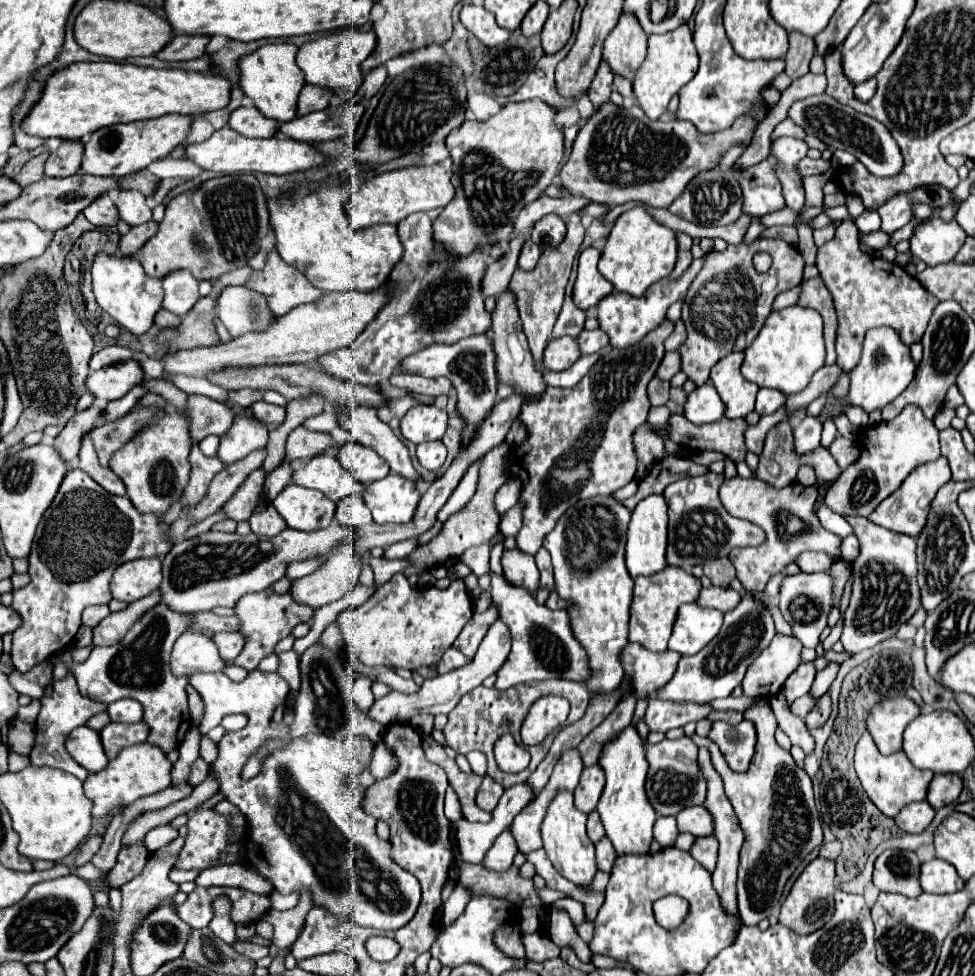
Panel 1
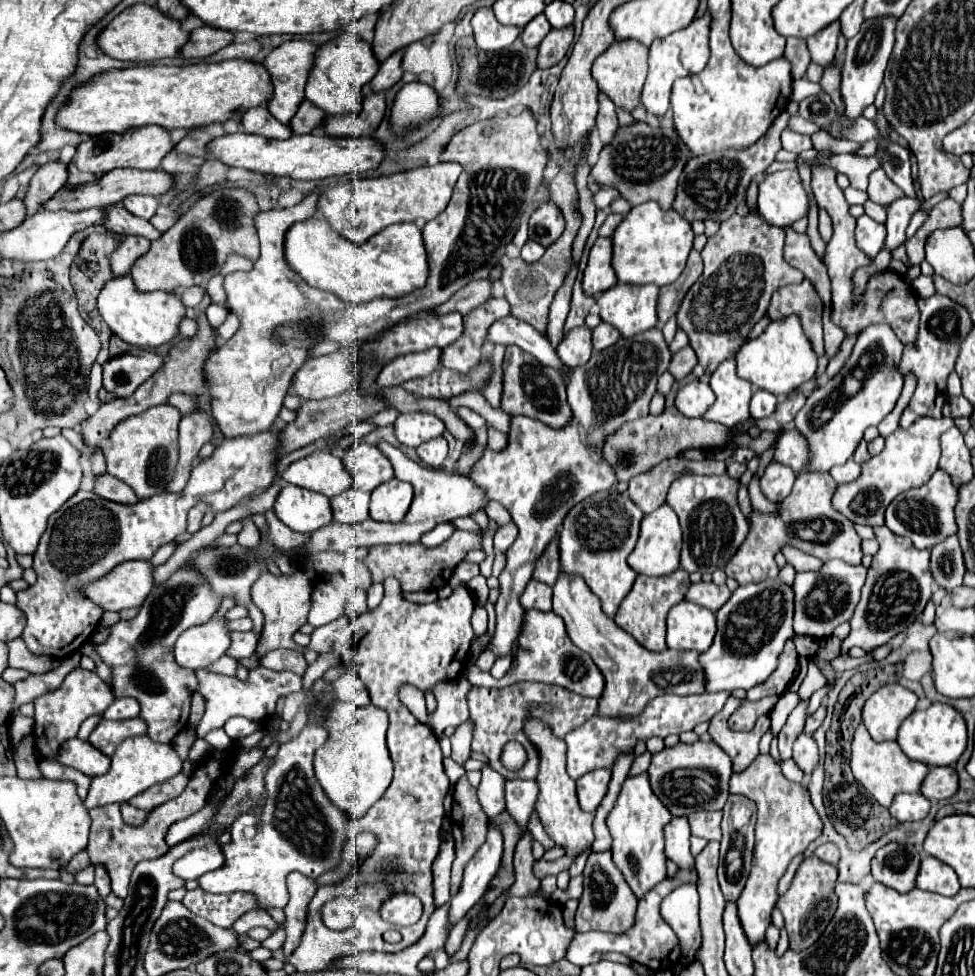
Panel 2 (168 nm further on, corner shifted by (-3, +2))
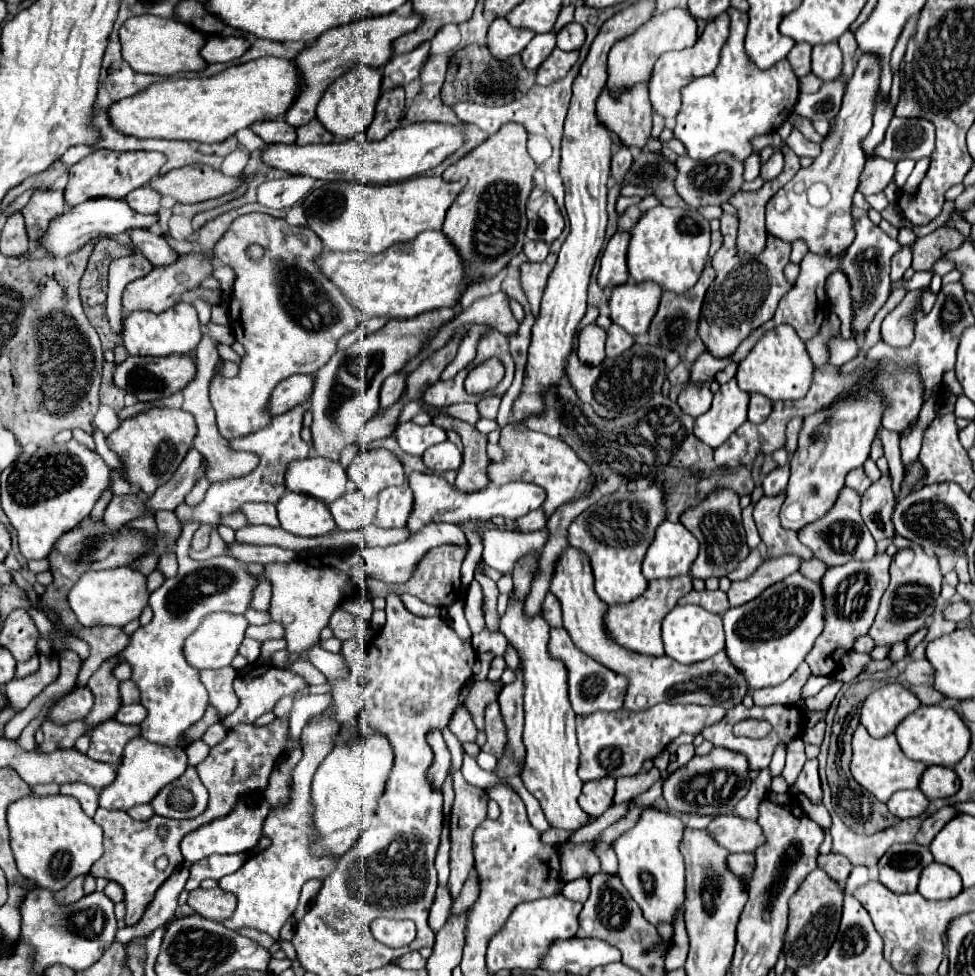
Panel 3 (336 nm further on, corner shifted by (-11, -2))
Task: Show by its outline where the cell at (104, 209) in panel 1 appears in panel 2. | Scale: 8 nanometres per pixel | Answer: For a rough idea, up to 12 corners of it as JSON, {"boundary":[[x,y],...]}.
{"boundary":[[125,208],[107,210],[105,228],[119,236],[161,236],[149,220]]}

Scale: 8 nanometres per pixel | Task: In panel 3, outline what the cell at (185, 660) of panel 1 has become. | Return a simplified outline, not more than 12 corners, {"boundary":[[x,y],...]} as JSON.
{"boundary":[[209,614],[183,646],[197,668],[223,668],[237,656],[247,620]]}

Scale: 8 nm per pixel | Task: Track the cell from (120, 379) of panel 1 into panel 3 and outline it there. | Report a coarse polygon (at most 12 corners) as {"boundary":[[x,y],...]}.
{"boundary":[[129,356],[115,386],[159,402],[195,376],[189,356]]}

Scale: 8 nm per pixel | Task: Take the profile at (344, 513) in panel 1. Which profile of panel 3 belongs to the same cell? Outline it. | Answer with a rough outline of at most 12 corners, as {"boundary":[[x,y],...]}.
{"boundary":[[353,490],[329,510],[341,530],[373,522],[377,500]]}

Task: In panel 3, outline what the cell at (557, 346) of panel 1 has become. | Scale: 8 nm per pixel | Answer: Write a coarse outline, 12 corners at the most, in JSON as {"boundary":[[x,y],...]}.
{"boundary":[[589,324],[579,332],[577,356],[597,366],[605,358],[605,328]]}

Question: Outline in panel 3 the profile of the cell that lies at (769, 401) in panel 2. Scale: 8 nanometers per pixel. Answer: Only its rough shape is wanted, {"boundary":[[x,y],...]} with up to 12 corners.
{"boundary":[[751,394],[749,422],[761,424],[771,414],[773,402]]}

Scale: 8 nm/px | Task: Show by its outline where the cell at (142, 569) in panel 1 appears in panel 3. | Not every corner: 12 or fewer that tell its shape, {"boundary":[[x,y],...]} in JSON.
{"boundary":[[133,566],[83,574],[69,606],[83,626],[125,626],[147,606]]}

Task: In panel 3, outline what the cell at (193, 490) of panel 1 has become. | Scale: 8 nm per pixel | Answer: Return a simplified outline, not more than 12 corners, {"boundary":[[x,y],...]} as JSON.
{"boundary":[[201,524],[193,534],[193,550],[209,544],[211,524]]}

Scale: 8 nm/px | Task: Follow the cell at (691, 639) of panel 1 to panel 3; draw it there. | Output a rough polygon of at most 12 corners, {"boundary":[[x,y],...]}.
{"boundary":[[691,604],[663,620],[665,654],[681,664],[725,648],[721,616]]}

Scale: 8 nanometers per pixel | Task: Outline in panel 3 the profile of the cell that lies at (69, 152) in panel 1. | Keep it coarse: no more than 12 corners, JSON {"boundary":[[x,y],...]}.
{"boundary":[[37,188],[23,208],[31,240],[67,210],[63,190]]}

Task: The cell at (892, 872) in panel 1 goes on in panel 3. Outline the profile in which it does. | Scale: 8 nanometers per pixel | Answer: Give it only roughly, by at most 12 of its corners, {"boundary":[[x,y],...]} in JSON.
{"boundary":[[917,842],[893,844],[879,860],[891,892],[915,892],[933,856]]}

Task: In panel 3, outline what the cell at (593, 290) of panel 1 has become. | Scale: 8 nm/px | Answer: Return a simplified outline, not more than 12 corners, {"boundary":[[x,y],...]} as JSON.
{"boundary":[[615,232],[601,256],[597,284],[615,288],[629,280],[629,232]]}

